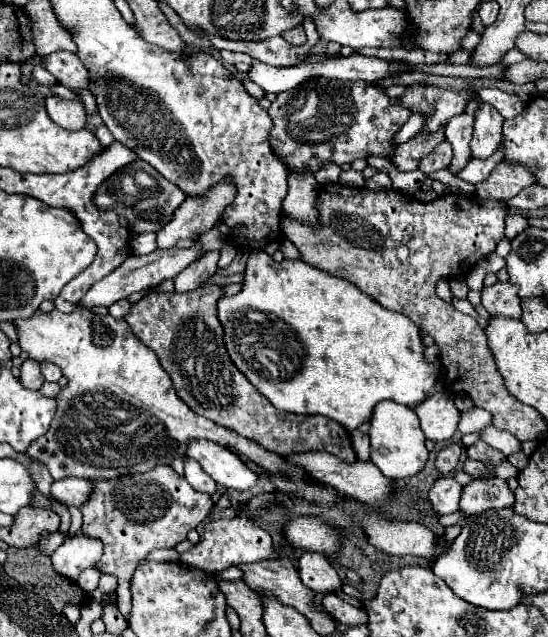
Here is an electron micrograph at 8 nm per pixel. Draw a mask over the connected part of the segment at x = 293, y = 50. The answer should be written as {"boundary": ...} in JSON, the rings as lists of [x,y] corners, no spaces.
{"boundary":[[[306,17],[303,22],[305,33],[307,34],[307,43],[301,47],[295,47],[291,43],[287,43],[283,37],[275,37],[275,39],[267,39],[263,43],[235,43],[229,39],[209,39],[219,51],[221,49],[229,49],[229,51],[241,51],[251,55],[253,59],[267,63],[267,65],[277,65],[277,67],[289,67],[289,65],[297,65],[303,63],[307,59],[307,55],[311,53],[311,49],[317,45],[319,37],[317,30],[311,17]]]}

